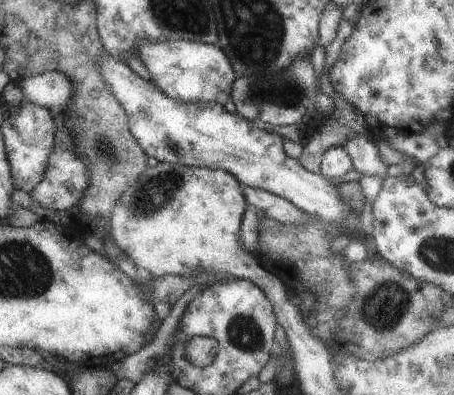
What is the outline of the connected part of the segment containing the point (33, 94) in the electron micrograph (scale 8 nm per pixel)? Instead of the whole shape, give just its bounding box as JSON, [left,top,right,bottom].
[17,69,75,111]

